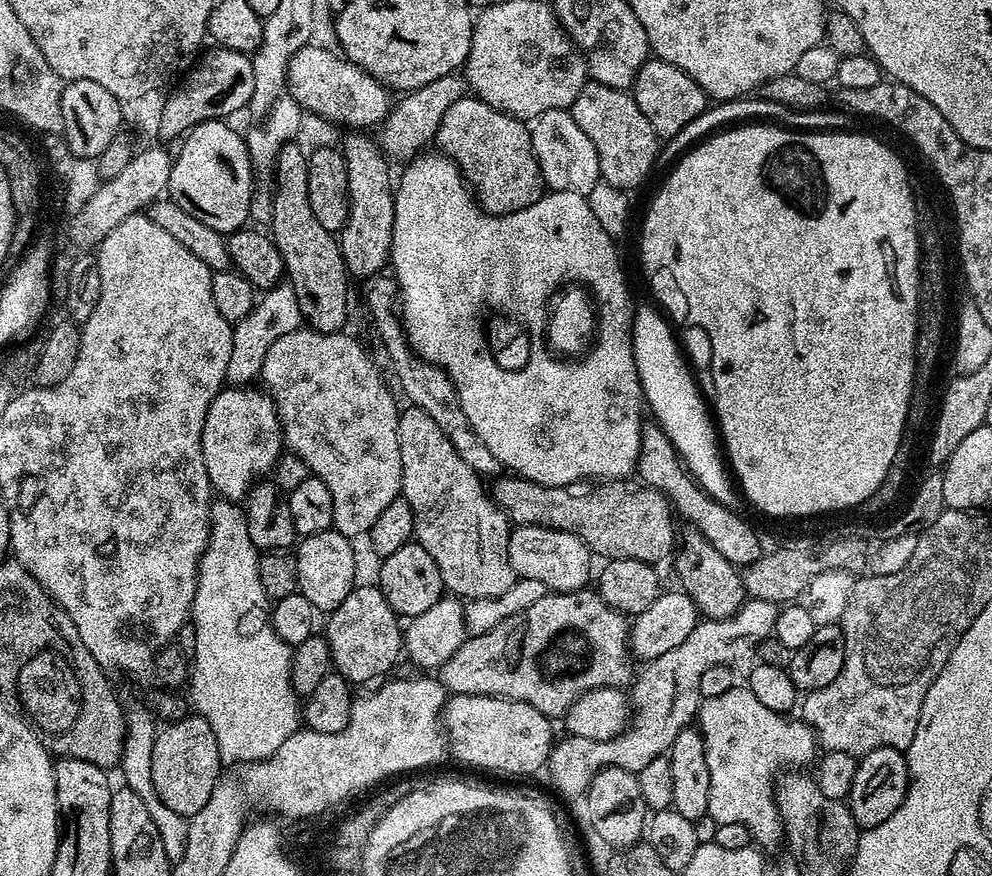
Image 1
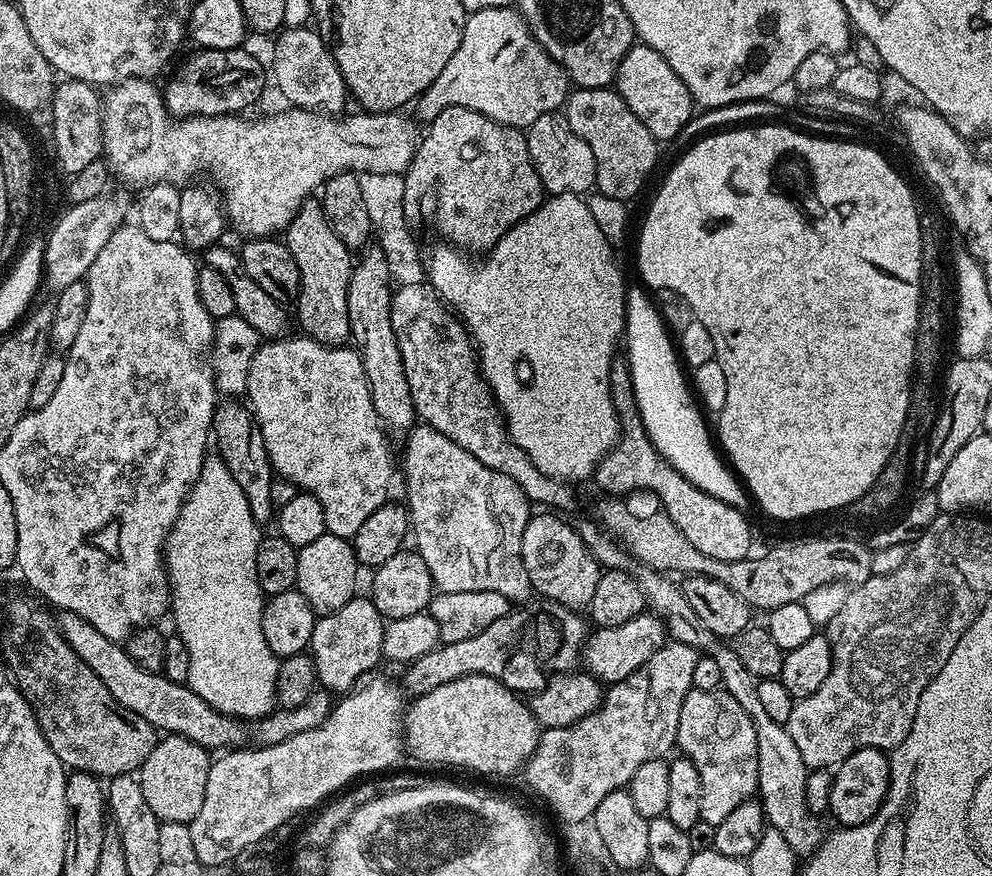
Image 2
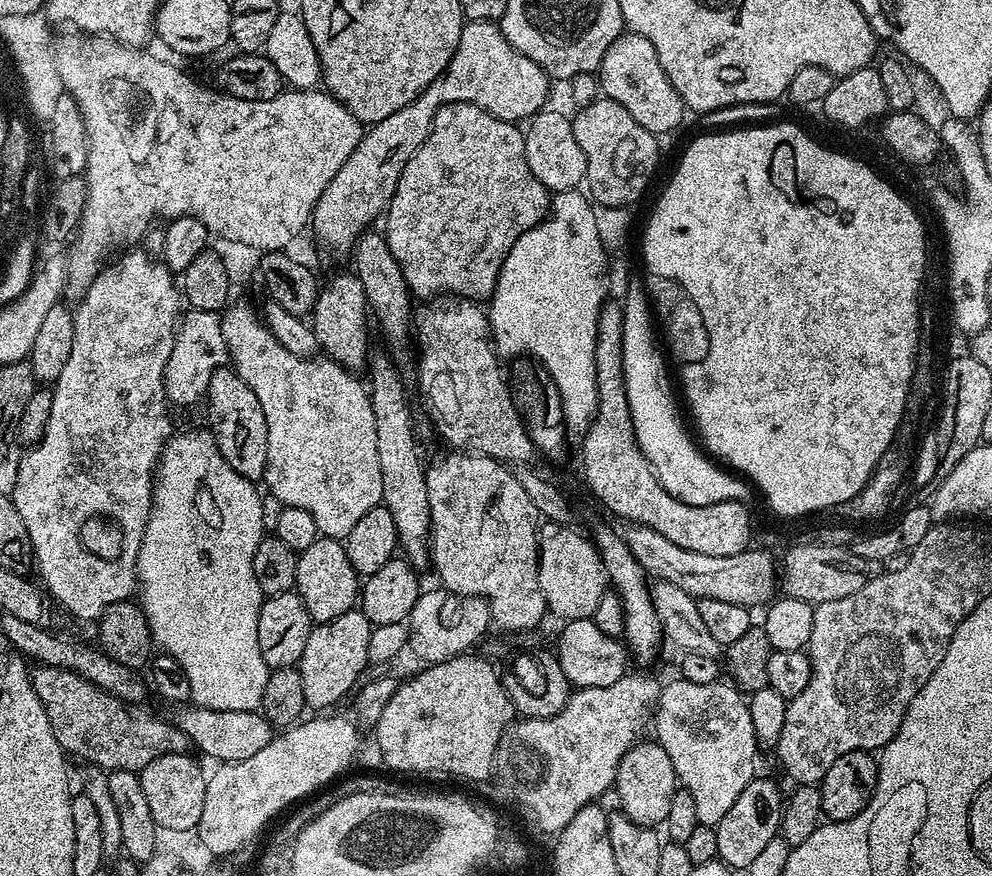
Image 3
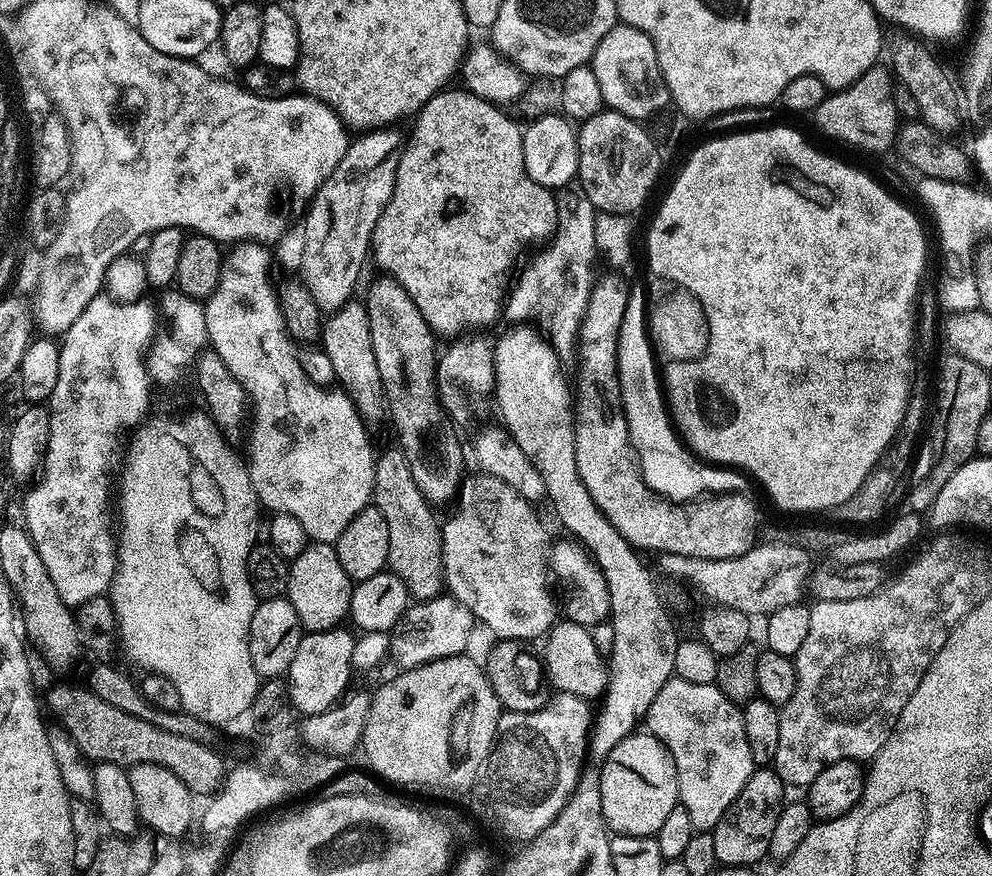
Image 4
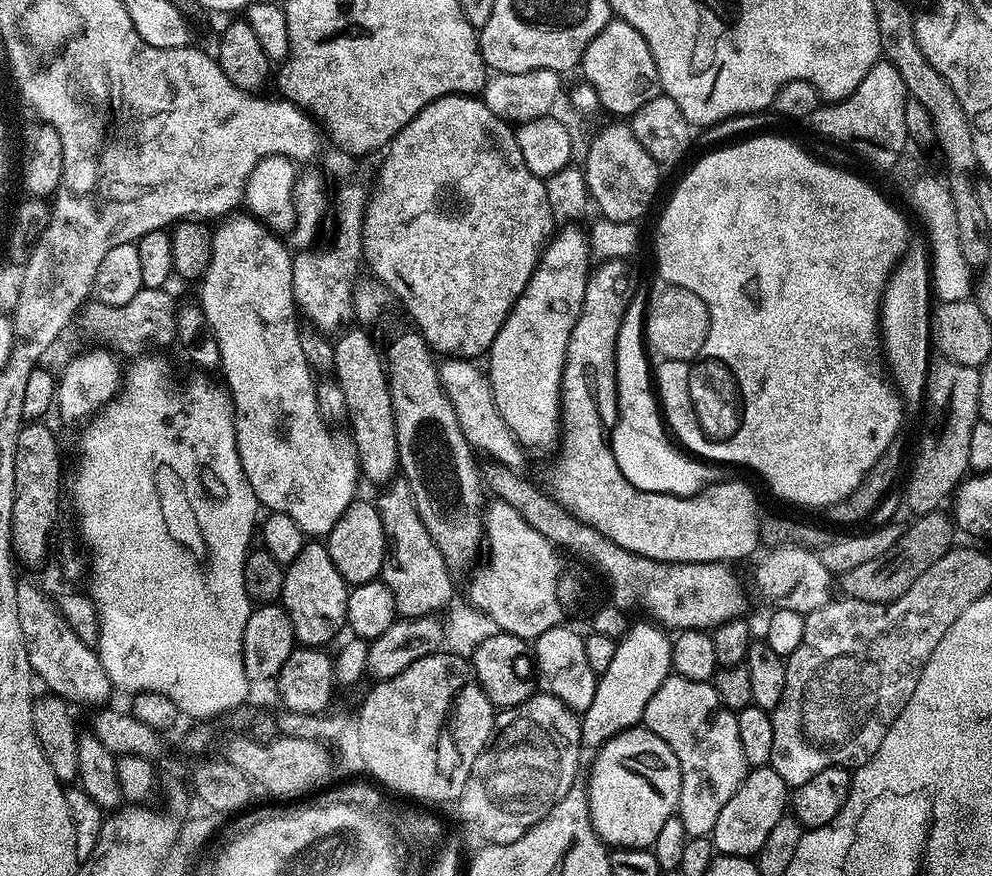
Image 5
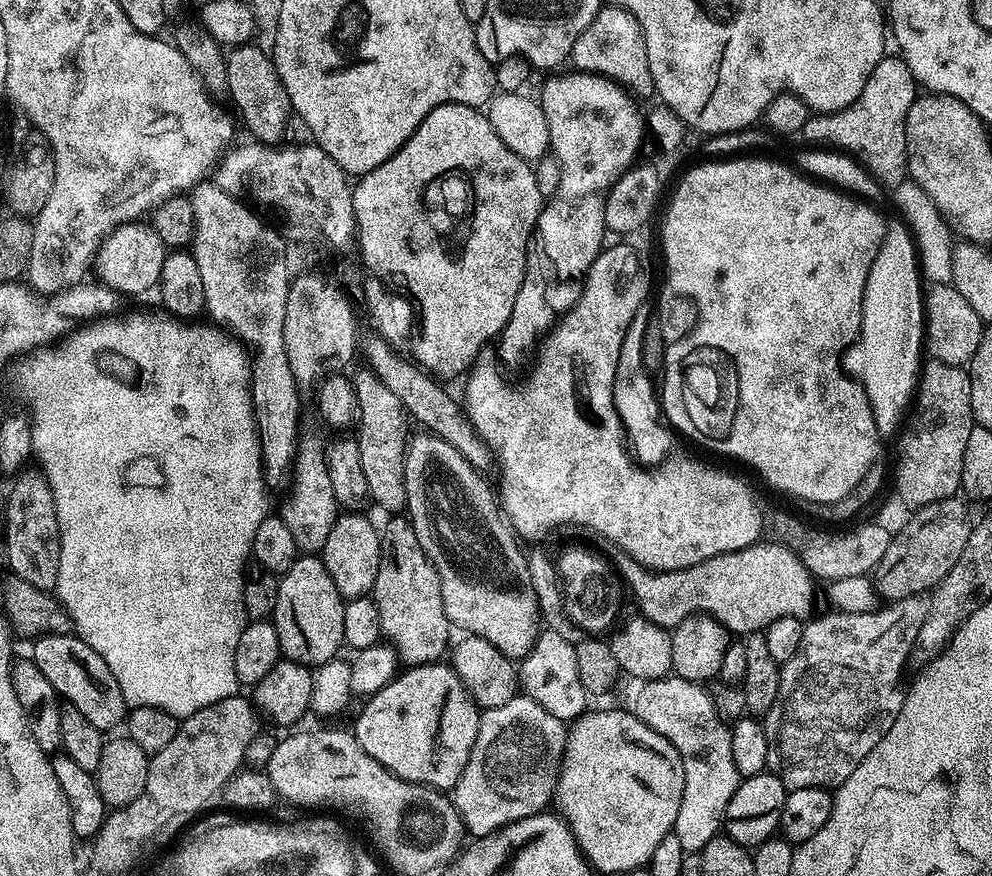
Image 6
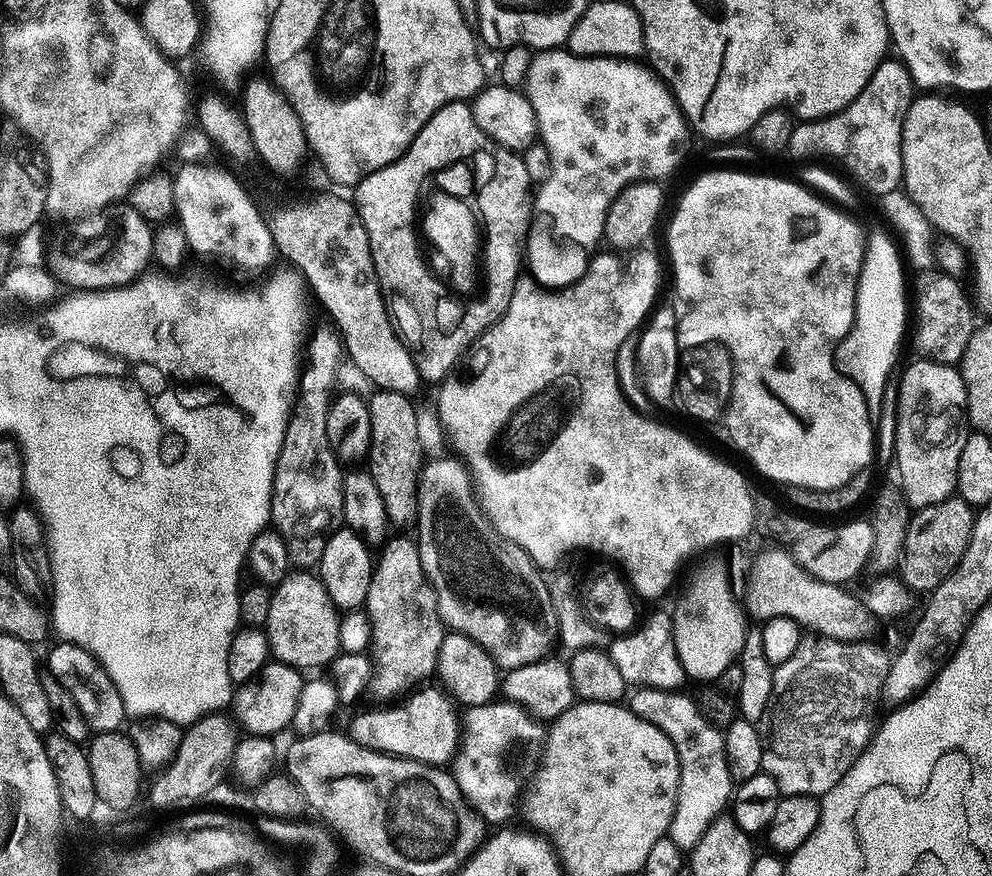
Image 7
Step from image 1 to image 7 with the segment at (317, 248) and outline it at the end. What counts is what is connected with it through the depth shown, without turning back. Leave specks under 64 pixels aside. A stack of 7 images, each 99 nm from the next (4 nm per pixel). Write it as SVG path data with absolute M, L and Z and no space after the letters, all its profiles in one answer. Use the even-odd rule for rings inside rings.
M376 390L367 397L370 416L370 440L366 470L378 486L382 506L393 525L404 524L416 514L416 478L420 460L420 428L416 425L416 410L409 397L397 392Z

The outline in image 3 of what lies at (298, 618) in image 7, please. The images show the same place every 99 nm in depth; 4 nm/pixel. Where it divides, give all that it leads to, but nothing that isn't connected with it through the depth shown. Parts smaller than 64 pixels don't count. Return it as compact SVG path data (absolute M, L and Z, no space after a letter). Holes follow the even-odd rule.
M320 536L311 546L306 546L306 550L298 553L294 591L302 598L313 625L325 624L338 618L338 614L353 611L357 607L361 587L361 577L350 566L350 558L346 558L341 541Z

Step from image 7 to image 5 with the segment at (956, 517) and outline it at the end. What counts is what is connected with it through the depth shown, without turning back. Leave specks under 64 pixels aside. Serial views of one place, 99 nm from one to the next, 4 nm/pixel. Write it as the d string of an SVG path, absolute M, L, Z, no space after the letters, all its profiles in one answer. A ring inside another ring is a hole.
M943 511L923 513L901 533L898 542L879 561L864 562L854 570L845 573L843 592L849 599L888 604L897 600L918 580L922 573L953 547L956 528L953 519Z

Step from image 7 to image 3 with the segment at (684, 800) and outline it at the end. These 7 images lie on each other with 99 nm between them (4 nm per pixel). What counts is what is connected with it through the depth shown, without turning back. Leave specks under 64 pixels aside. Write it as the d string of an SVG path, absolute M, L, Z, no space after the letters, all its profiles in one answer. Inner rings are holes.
M683 678L675 679L661 687L660 701L654 709L654 740L662 746L662 750L666 750L666 754L670 754L670 762L674 762L679 787L686 789L690 798L694 798L698 822L715 826L722 822L722 814L726 814L726 810L734 806L738 794L742 794L742 790L746 790L748 783L757 775L758 745L754 734L754 722L750 722L747 699L740 689L731 683L703 684Z

